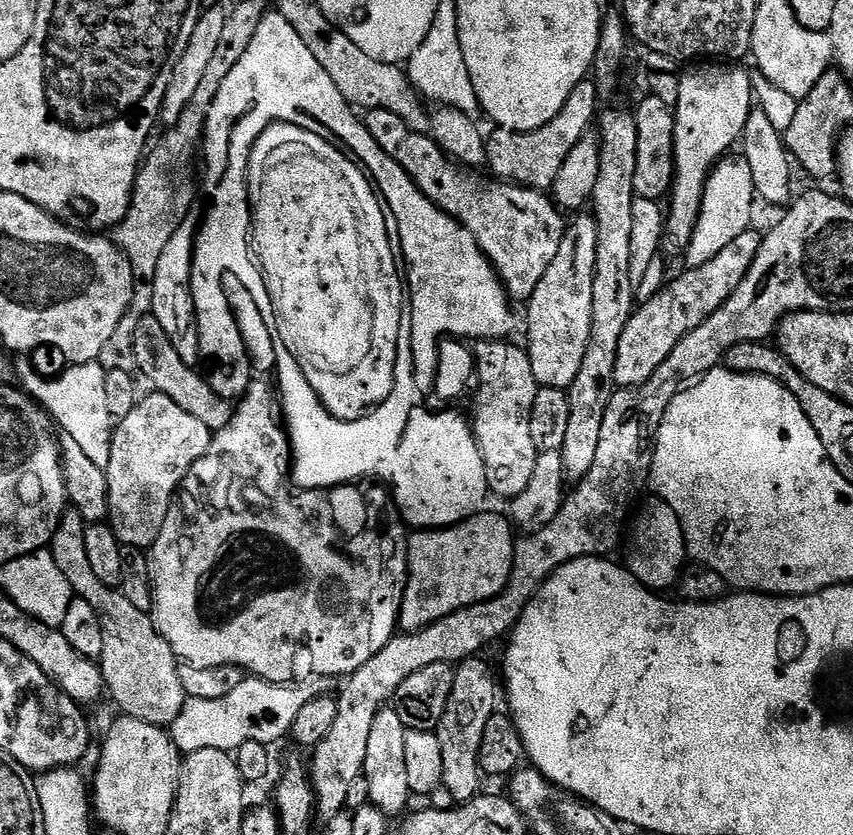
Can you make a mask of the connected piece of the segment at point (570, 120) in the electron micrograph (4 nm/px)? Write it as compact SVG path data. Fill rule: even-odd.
M589 78L583 80L570 94L566 106L546 122L538 130L529 132L511 132L505 128L496 128L493 136L486 140L488 159L486 168L495 179L510 184L520 184L524 188L551 189L554 178L558 178L558 170L562 170L562 162L566 162L570 150L578 146L583 136L589 135L591 126L598 116L598 105L601 99L596 93L596 81Z

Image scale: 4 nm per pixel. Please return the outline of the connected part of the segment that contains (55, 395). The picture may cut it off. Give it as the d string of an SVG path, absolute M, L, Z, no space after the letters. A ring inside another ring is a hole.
M31 359L21 360L24 361L15 365L14 372L18 380L20 376L19 383L23 391L48 413L60 432L65 432L70 438L77 440L77 445L85 451L86 458L90 459L94 466L106 470L110 462L114 417L110 414L106 399L105 368L98 362L74 364L65 367L66 370L61 376L47 380L36 373L35 366L28 361Z

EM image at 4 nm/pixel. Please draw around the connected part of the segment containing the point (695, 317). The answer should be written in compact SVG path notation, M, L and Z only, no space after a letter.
M749 230L738 234L730 246L726 246L718 254L718 258L710 258L706 266L688 268L681 276L676 276L665 283L664 288L650 302L640 304L634 311L630 321L622 330L621 341L618 342L618 356L615 359L614 376L617 387L629 388L641 385L670 358L670 350L690 334L714 310L718 310L738 290L742 278L746 278L746 270L754 262L758 254L758 246L762 239L761 233Z

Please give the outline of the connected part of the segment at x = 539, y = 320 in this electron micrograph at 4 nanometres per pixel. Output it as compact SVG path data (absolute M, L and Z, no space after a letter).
M580 214L576 220L567 225L562 242L562 250L550 262L546 274L542 274L542 282L534 290L534 294L526 301L528 308L528 344L526 351L530 358L530 370L534 370L534 378L539 387L568 389L578 378L578 370L582 367L582 358L586 358L586 346L590 346L590 326L594 310L594 258L598 254L598 226L591 214Z

